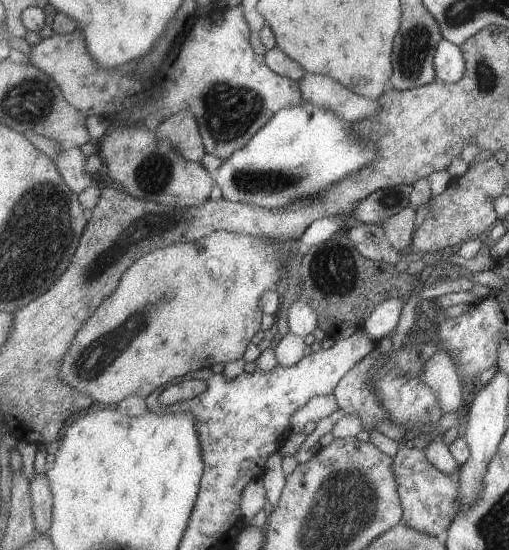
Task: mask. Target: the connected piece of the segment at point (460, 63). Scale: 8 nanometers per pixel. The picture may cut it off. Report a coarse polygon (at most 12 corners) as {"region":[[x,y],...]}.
{"region":[[444,38],[435,67],[438,80],[460,81],[467,70],[463,48]]}

